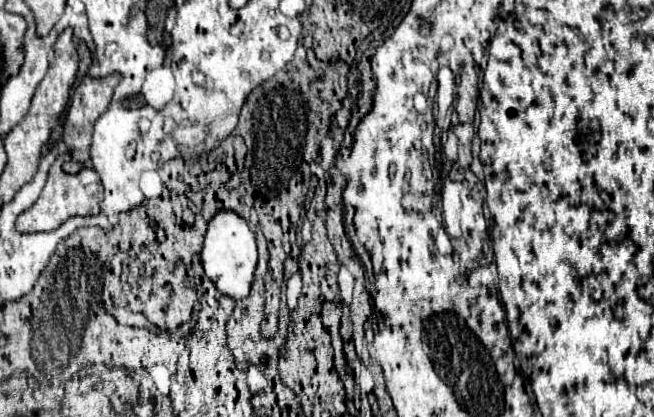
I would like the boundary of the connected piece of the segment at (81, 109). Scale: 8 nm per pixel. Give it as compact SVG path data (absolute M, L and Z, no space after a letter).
M113 73L105 79L93 79L93 77L83 77L83 81L77 85L77 89L71 95L71 103L67 109L67 117L65 117L65 133L63 133L63 141L73 157L73 161L77 163L85 163L89 159L87 151L89 151L89 143L91 143L91 135L93 135L93 123L97 121L97 117L107 109L107 105L111 103L111 95L113 95L113 87L121 81L119 73Z

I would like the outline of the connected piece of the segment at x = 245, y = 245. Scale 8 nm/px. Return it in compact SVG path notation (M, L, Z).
M219 209L207 225L205 245L201 251L201 261L207 277L217 285L217 289L233 299L243 299L249 293L253 271L257 265L257 245L255 233L249 229L247 221L235 211Z

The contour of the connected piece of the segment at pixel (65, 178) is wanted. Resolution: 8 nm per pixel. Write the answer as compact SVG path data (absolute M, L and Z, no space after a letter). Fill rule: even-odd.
M61 155L49 169L49 179L45 183L45 189L41 191L39 199L31 209L19 215L17 219L17 231L19 233L35 233L35 231L53 231L63 221L75 215L97 215L99 203L103 199L103 185L95 169L83 167L77 175L69 175L61 169L63 161L67 161L67 155Z

